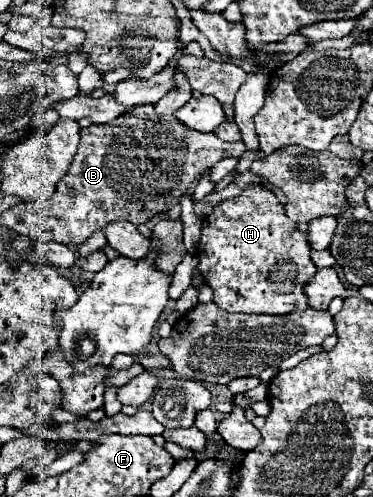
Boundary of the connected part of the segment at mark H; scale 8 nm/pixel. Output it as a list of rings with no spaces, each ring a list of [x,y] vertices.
[[[248,187],[242,195],[222,201],[208,217],[204,217],[196,255],[200,259],[198,269],[202,277],[214,289],[214,303],[228,313],[286,315],[296,309],[308,309],[304,285],[318,271],[310,259],[308,241],[298,231],[296,223],[286,217],[276,195],[264,187]]]

